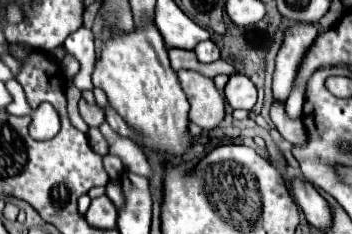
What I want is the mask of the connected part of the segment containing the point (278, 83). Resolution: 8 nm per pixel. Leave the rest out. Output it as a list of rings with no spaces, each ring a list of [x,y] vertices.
[[[295,24],[287,28],[283,36],[283,44],[275,58],[275,74],[273,74],[273,96],[275,100],[285,102],[287,94],[293,86],[295,74],[299,70],[299,60],[303,58],[305,50],[317,38],[319,28],[317,24]]]

